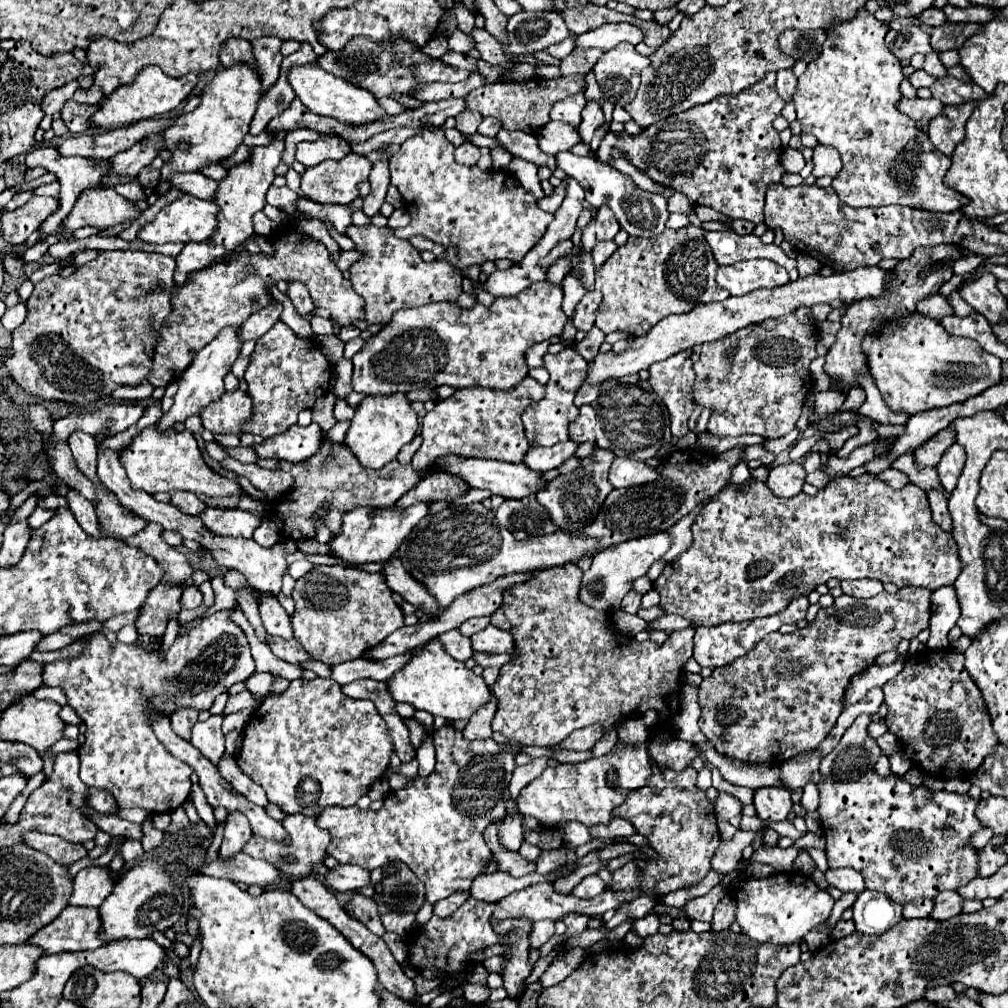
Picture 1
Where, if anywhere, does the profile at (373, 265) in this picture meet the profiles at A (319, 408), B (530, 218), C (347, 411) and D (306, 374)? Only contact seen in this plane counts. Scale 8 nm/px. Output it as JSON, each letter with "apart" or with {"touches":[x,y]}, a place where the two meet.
{"A":"apart","B":{"touches":[397,236]},"C":"apart","D":"apart"}

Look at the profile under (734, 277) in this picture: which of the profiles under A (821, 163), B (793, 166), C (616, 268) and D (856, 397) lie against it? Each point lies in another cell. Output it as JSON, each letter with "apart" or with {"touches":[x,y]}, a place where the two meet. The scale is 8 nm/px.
{"A":"apart","B":"apart","C":{"touches":[719,284]},"D":"apart"}

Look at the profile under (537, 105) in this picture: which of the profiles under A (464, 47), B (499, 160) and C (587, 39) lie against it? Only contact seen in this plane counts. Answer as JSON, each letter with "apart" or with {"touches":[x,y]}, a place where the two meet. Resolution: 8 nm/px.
{"A":"apart","B":"apart","C":"apart"}

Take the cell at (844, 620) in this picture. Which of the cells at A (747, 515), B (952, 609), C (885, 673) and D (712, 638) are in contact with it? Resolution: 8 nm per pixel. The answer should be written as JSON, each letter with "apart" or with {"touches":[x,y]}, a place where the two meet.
{"A":{"touches":[917,586]},"B":{"touches":[930,609]},"C":{"touches":[852,679]},"D":{"touches":[748,651]}}

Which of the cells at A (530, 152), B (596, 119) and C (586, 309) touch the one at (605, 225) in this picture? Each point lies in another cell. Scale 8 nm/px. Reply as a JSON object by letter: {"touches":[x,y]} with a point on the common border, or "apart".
{"A":"apart","B":"apart","C":"apart"}

